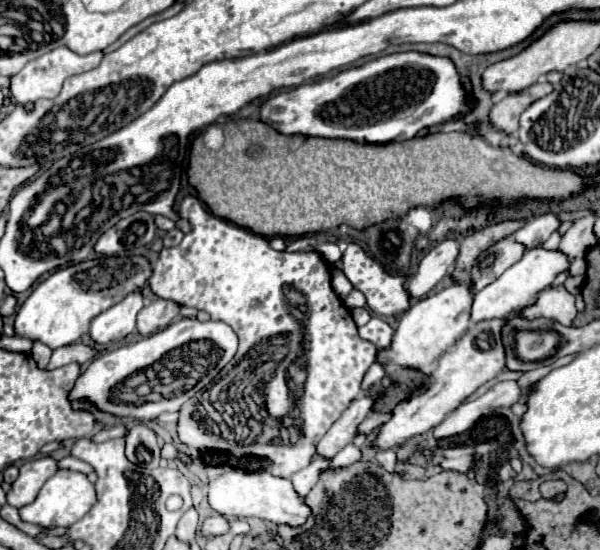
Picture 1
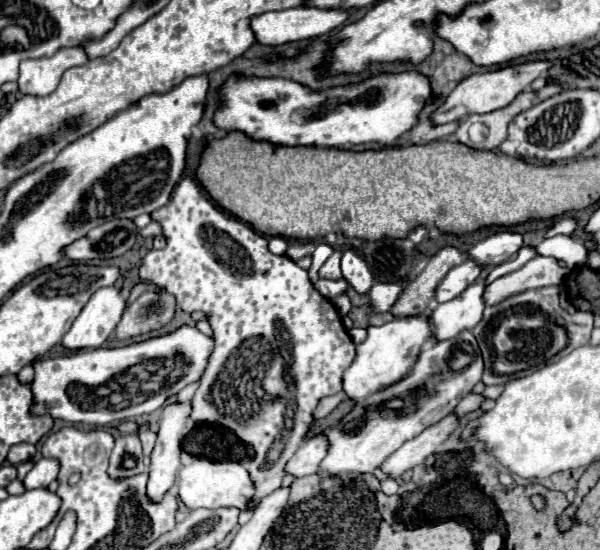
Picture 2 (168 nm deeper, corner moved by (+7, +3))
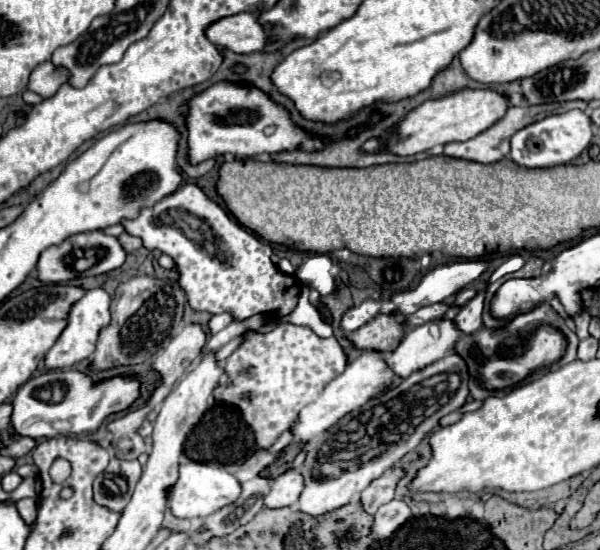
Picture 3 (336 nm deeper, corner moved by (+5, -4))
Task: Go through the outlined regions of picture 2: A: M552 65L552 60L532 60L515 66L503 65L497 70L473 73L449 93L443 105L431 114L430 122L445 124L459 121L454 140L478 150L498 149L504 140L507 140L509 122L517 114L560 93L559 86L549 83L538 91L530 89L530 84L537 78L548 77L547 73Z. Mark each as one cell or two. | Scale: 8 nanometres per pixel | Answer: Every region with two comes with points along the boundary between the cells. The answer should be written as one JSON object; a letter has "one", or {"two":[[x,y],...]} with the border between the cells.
{"A":{"two":[[529,88],[522,90],[509,103],[498,109],[469,114],[459,121]]}}

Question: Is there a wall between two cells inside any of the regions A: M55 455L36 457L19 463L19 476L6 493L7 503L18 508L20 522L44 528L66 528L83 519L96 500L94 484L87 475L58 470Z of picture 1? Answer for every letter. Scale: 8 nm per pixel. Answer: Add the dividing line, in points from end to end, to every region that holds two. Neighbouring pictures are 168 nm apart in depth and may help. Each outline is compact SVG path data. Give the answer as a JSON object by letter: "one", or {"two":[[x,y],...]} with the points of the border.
{"A":{"two":[[57,469],[42,485],[35,497],[18,508]]}}

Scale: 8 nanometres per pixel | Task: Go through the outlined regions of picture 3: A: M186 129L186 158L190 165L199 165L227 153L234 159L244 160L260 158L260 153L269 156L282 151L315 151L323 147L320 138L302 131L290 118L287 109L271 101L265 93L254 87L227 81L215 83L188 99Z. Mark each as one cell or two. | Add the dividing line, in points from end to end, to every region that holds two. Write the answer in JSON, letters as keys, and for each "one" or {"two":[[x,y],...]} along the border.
{"A":"one"}

